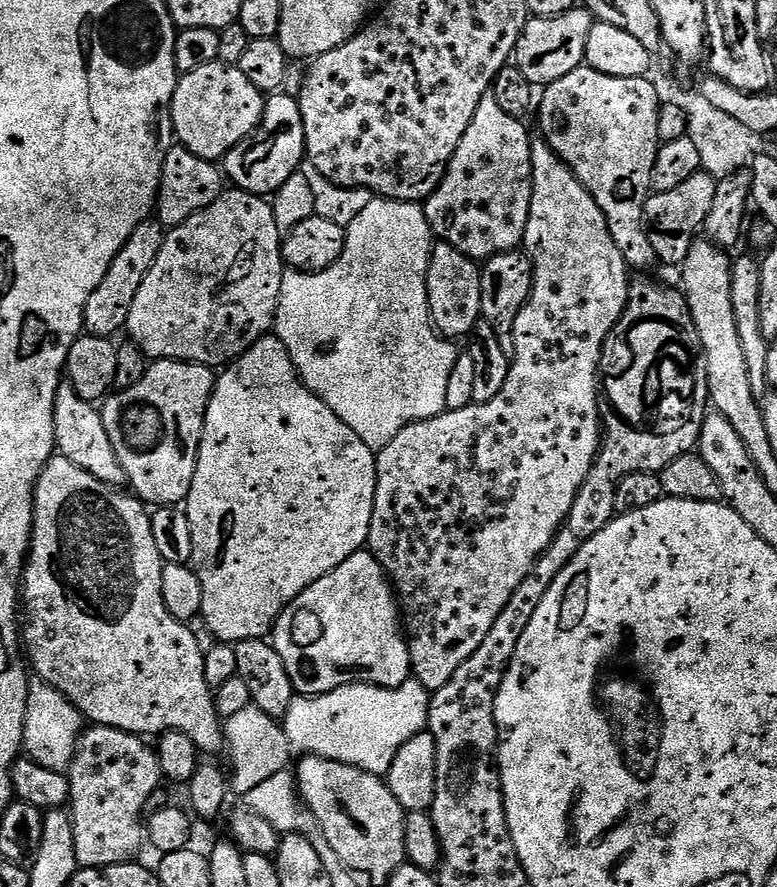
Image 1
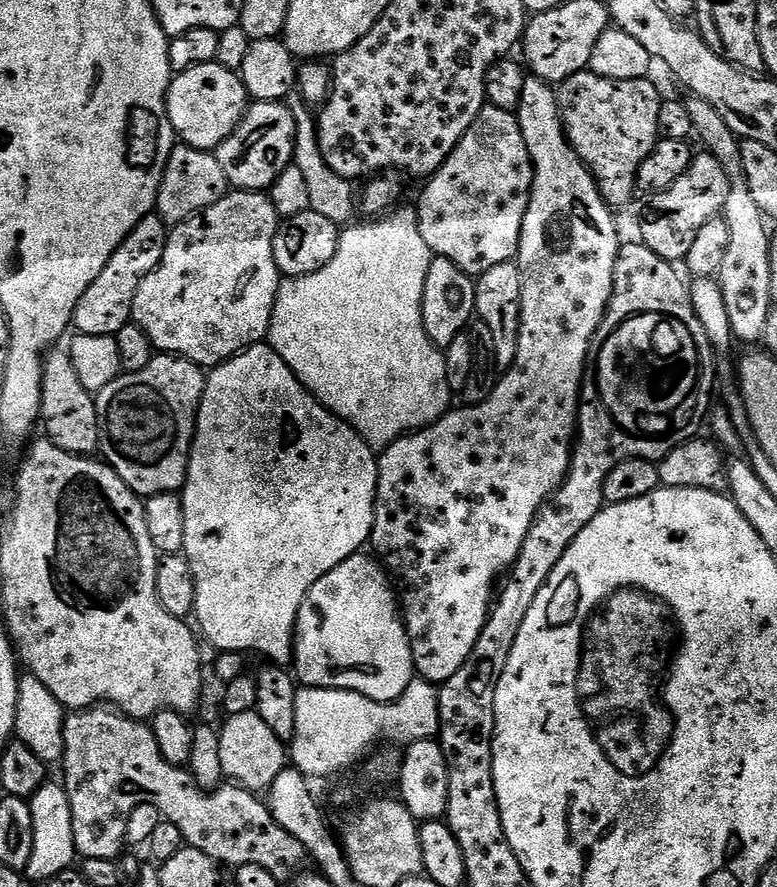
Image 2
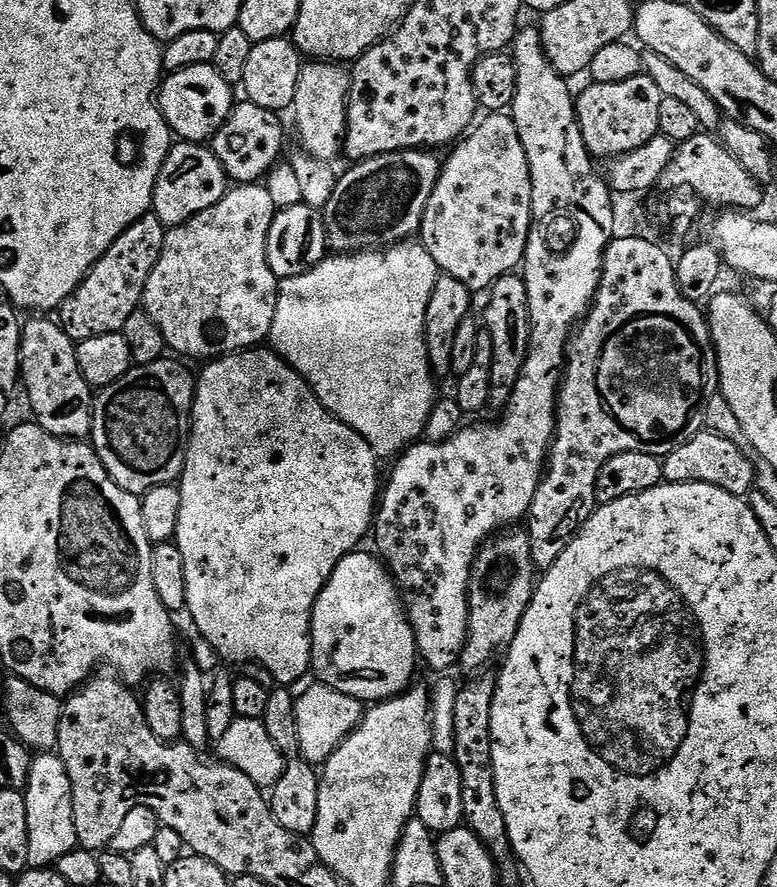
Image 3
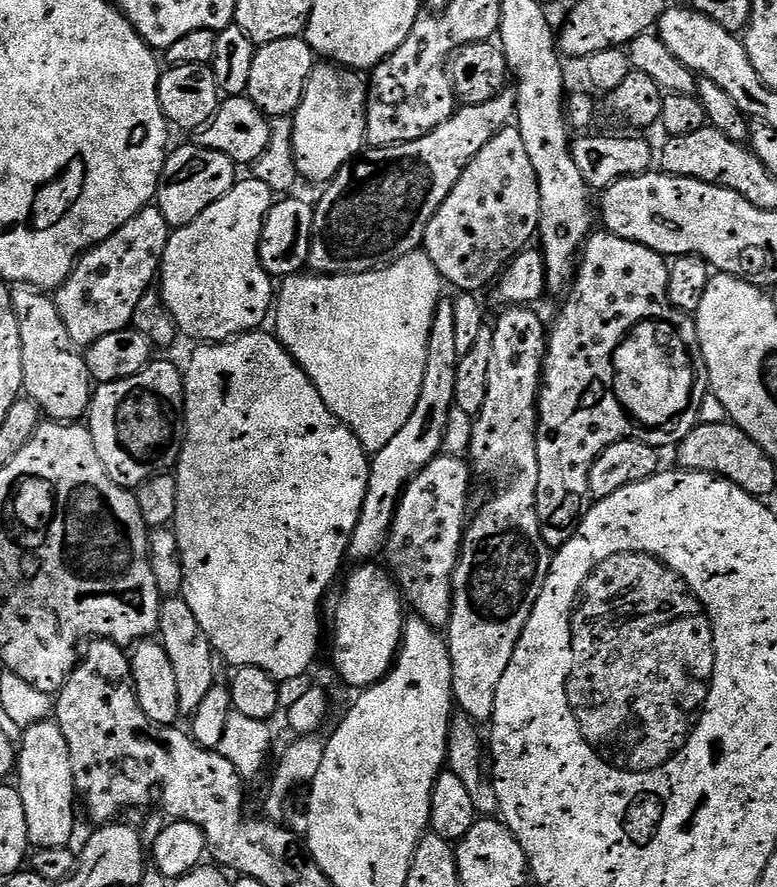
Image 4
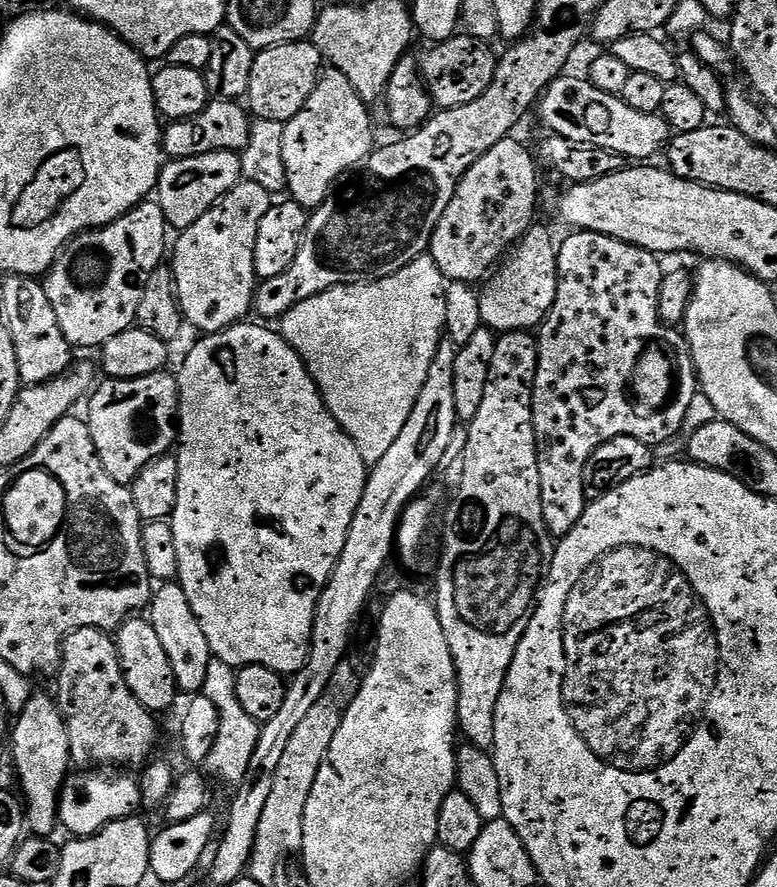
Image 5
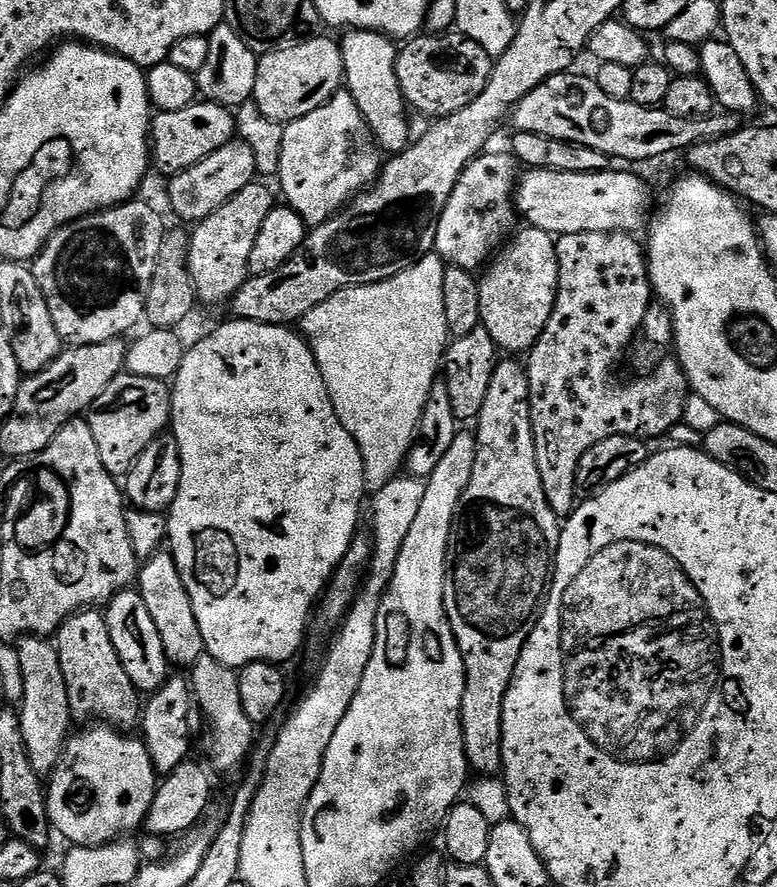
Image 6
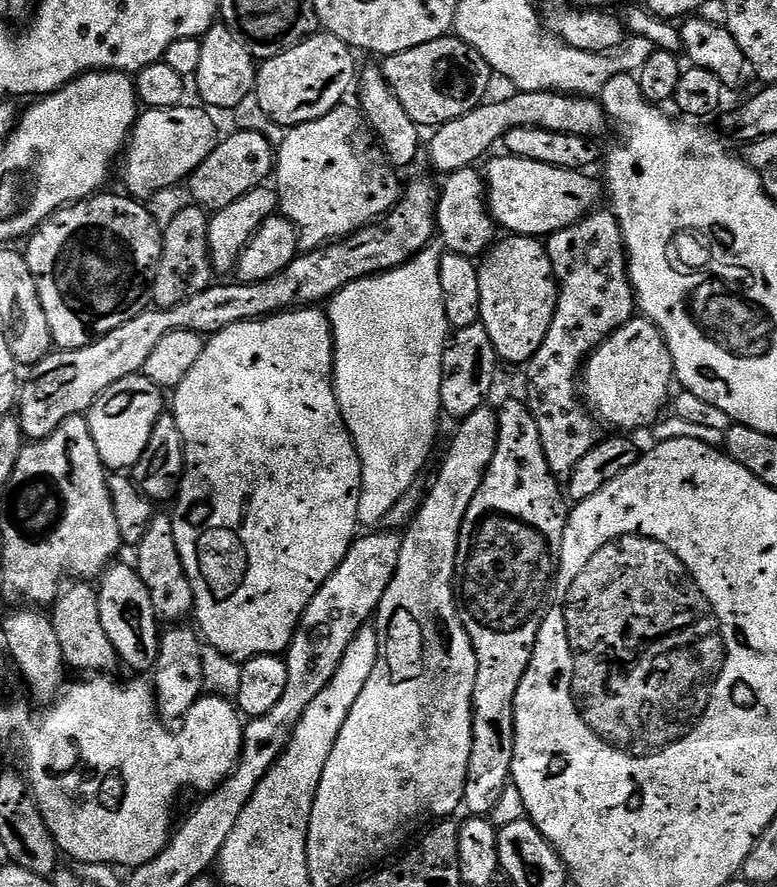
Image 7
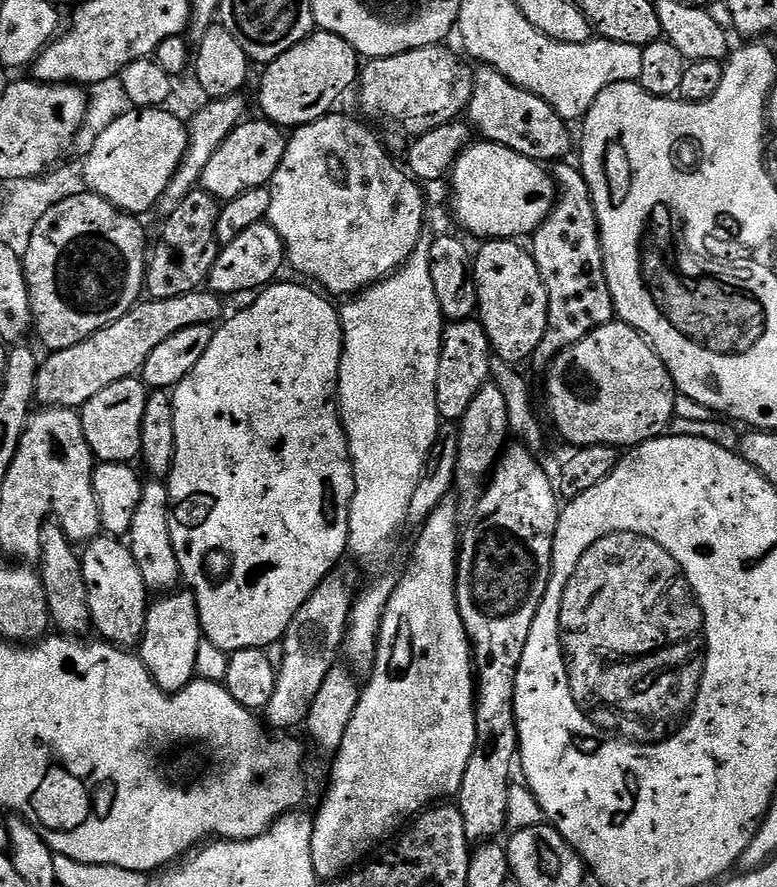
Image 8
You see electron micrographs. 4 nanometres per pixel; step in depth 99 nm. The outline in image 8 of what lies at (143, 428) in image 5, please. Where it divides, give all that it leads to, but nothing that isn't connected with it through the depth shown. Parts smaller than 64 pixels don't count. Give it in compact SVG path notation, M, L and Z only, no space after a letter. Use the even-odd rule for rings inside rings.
M133 378L114 382L114 386L106 386L102 394L94 394L94 398L84 404L80 421L86 434L86 442L97 461L105 464L127 464L140 456L142 414L146 414L149 395L143 379Z

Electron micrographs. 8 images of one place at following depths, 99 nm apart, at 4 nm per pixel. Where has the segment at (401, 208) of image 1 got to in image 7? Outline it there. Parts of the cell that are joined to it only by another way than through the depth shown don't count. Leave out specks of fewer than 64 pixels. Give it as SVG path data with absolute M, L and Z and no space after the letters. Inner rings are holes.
M435 247L422 249L400 268L347 284L332 297L326 308L332 327L332 384L336 388L336 401L344 425L352 435L362 470L358 498L361 525L383 521L398 498L411 491L412 482L423 470L432 452L436 423L442 420L442 358L450 329L446 306L442 302L442 281L438 279L442 252Z

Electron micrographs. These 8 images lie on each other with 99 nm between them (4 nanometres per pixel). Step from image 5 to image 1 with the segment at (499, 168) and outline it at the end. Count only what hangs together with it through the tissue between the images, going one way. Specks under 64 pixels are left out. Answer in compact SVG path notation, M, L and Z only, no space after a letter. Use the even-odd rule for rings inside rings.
M486 95L478 102L478 110L474 110L474 118L470 118L470 126L466 126L466 134L462 134L462 142L454 150L448 168L444 171L442 182L432 192L422 207L428 224L432 227L433 237L437 241L454 246L462 254L472 260L483 262L500 252L519 249L524 243L524 231L530 214L530 198L532 197L532 142L524 129L523 119L506 114L502 106L491 96Z

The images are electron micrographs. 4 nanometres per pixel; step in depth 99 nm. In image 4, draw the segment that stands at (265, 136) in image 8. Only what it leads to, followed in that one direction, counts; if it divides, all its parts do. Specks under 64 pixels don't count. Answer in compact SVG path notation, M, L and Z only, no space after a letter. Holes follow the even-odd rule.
M199 143L184 144L181 148L173 147L164 161L160 175L160 185L156 191L155 207L159 208L162 218L166 218L169 229L175 230L194 222L206 206L214 206L222 194L226 194L238 179L238 165L226 154L218 154L209 148L200 147Z

